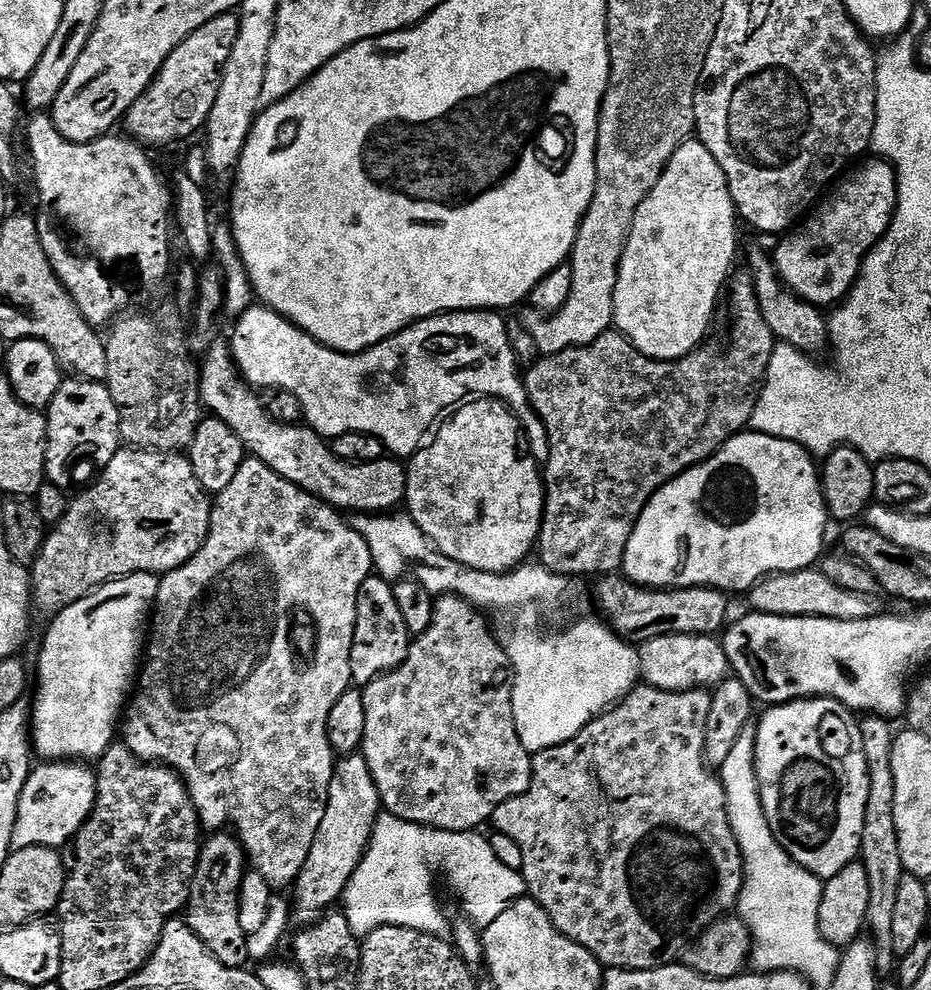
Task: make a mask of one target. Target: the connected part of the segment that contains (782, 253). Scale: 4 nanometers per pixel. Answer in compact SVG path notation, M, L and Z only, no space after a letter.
M872 158L865 168L851 172L827 193L828 201L826 196L803 221L804 229L789 231L774 251L776 273L784 285L794 295L821 310L839 305L848 295L865 258L888 232L896 212L896 174L891 164Z

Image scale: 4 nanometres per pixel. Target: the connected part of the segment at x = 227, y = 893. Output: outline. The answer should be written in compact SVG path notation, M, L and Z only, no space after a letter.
M221 830L201 843L192 882L188 885L188 928L204 943L209 954L227 968L244 968L250 960L247 952L249 933L242 930L242 922L238 918L240 884L245 871L246 857L239 840Z

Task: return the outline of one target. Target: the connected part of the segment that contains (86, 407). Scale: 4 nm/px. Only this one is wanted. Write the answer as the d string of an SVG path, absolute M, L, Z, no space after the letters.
M79 378L65 379L46 410L46 419L48 438L44 442L44 475L47 483L69 494L95 481L100 469L122 447L120 411L107 383Z

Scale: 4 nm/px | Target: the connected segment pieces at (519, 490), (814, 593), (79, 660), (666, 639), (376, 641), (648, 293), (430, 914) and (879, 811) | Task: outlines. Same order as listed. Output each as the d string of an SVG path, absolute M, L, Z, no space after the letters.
M499 400L493 404L472 401L472 408L464 408L456 420L445 419L431 433L432 441L430 436L407 461L404 495L407 515L437 552L454 562L462 562L462 566L483 572L511 572L521 567L537 547L544 517L544 478L538 461L516 448L516 432L520 428L508 405Z
M815 567L804 568L800 572L777 572L774 576L765 576L750 589L746 596L747 603L753 613L762 616L813 616L814 618L830 618L831 620L865 620L877 615L876 600L871 596L850 594L850 590L842 590L842 586L834 586L826 574Z
M135 572L124 576L121 580L109 580L101 588L95 588L87 596L82 597L78 602L66 606L62 611L51 617L48 633L44 636L44 645L40 648L40 661L34 664L34 692L36 697L30 704L30 743L37 757L48 762L92 762L99 758L105 750L114 742L115 734L118 732L118 721L122 716L122 709L133 691L138 679L138 673L142 667L142 653L146 648L146 629L150 624L150 613L153 611L160 585L160 576L155 572Z
M666 634L655 636L639 645L639 679L645 684L667 692L711 690L729 675L724 645L715 635Z
M379 574L368 576L358 590L354 638L350 650L353 685L366 685L402 666L408 657L409 647L410 637L406 630L406 621L402 619L402 610L398 610L392 584Z
M698 138L684 140L632 219L618 266L618 282L614 286L612 319L615 331L651 360L681 360L701 347L712 324L716 303L719 300L721 303L722 293L733 271L736 224L736 203L732 201L722 166L714 162L714 154L710 154Z
M377 816L368 848L342 893L342 911L352 933L363 938L375 928L393 924L443 937L450 924L444 921L444 912L432 885L432 872L440 871L444 871L449 886L456 891L467 919L480 926L492 922L500 911L527 893L528 883L517 869L506 866L494 854L491 839L482 833L480 830L447 832L411 824L396 816Z
M869 715L859 721L860 745L866 754L866 766L870 778L870 794L866 798L866 818L862 826L859 863L866 870L866 882L870 882L870 906L866 924L869 929L886 934L894 922L894 905L898 902L898 886L905 870L902 854L898 854L898 834L894 826L894 772L892 770L892 741L894 728L882 716Z

